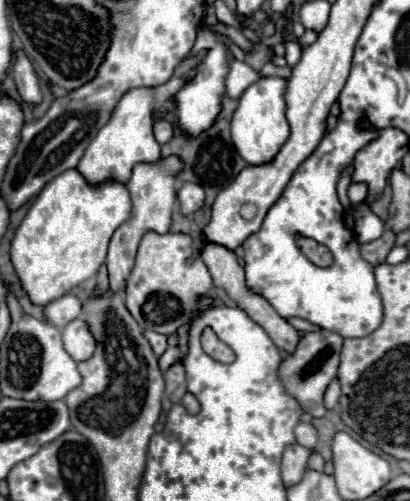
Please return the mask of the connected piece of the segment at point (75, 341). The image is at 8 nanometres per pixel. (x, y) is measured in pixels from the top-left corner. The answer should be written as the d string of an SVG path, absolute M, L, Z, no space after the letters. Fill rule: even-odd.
M81 318L69 322L63 328L63 344L65 344L65 350L69 352L69 356L73 356L73 360L77 360L77 362L89 360L97 346L97 342L89 330L89 324Z

